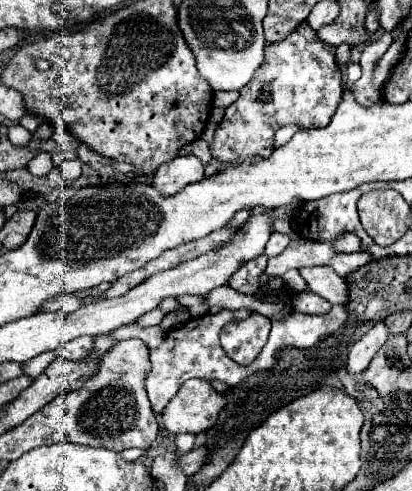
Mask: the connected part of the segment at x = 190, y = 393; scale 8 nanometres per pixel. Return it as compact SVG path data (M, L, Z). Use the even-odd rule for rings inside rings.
M191 378L165 406L161 420L167 432L199 434L215 426L215 418L219 418L219 410L223 410L225 404L227 398L213 390L207 380Z

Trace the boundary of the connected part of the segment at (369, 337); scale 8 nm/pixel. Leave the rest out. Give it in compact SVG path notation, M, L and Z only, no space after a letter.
M383 320L375 322L373 328L371 328L359 342L353 344L351 354L349 354L349 358L347 358L347 372L349 372L349 374L355 374L355 376L361 374L361 372L369 366L373 354L383 346L383 342L385 342L387 338L389 338L387 324L385 324Z

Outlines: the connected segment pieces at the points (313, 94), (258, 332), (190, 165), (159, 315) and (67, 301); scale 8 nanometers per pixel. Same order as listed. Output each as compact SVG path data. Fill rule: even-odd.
M303 22L283 42L267 44L265 62L239 94L225 110L225 118L211 144L211 154L219 162L241 164L269 158L273 152L273 136L285 124L299 124L305 130L327 126L343 94L335 46L321 42L317 32Z
M253 312L245 320L233 320L221 330L223 350L239 364L251 364L265 346L271 330L271 320Z
M177 156L157 168L153 186L163 194L177 194L187 184L199 182L203 178L203 170L205 166L197 156Z
M155 308L155 310L147 312L147 314L143 314L139 322L141 322L141 326L155 326L155 324L159 324L159 322L163 320L165 314L169 314L169 312L165 312L165 310L161 310L161 308Z
M57 296L53 300L47 302L47 306L43 308L43 312L51 312L51 310L57 310L57 312L73 312L81 306L81 300L77 296Z

